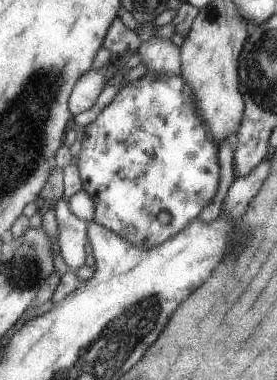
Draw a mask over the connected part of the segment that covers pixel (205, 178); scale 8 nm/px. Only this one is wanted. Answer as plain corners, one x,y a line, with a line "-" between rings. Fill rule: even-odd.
146,71
136,80
128,82
116,92
111,102
105,106
96,119
84,127
81,140
81,149
76,157
76,163
81,180
81,188
88,194
94,205
92,221
100,226
106,227
120,238
126,239
129,243
138,248
152,248
160,245
170,237
174,237
179,231
185,228
186,224
197,217
199,212
206,206
218,186
218,160
216,160
216,144
209,131
209,126
198,116
197,104
193,98
193,90
189,82
179,73
161,73
-
158,212
165,212
170,216
166,224
158,221

